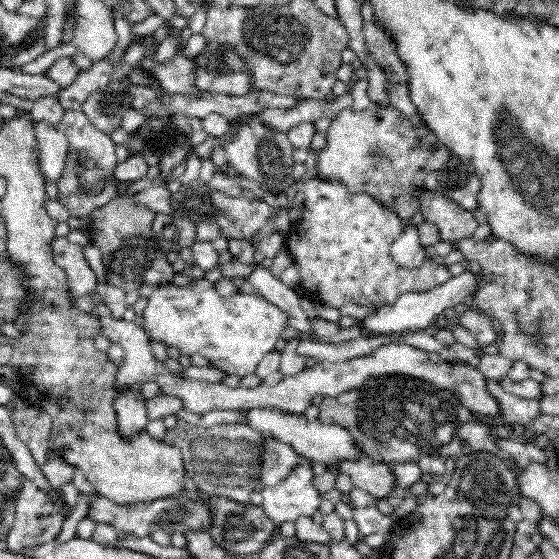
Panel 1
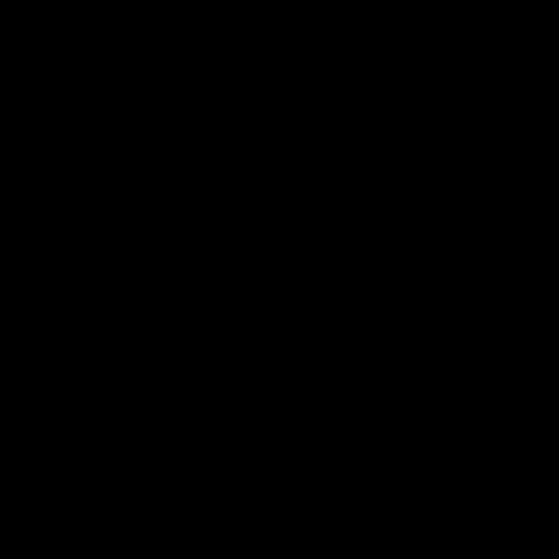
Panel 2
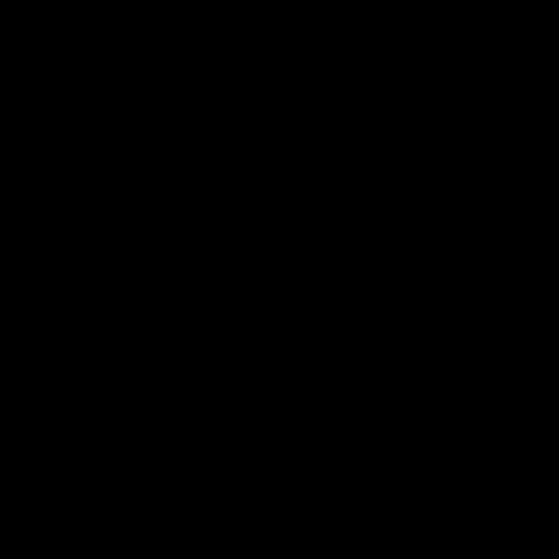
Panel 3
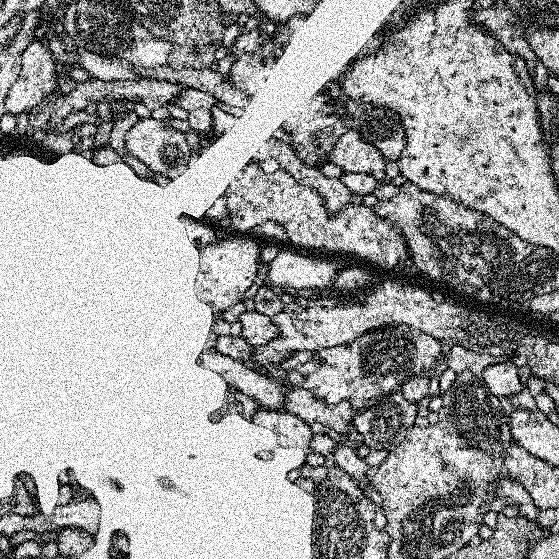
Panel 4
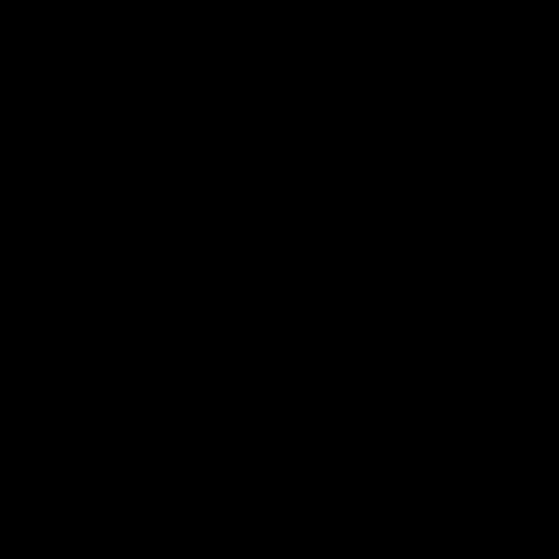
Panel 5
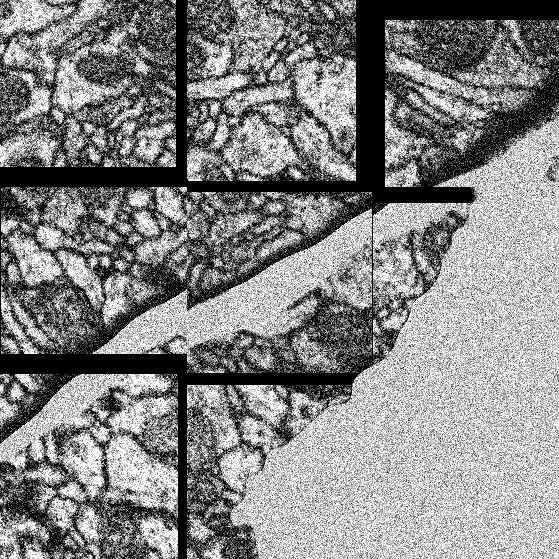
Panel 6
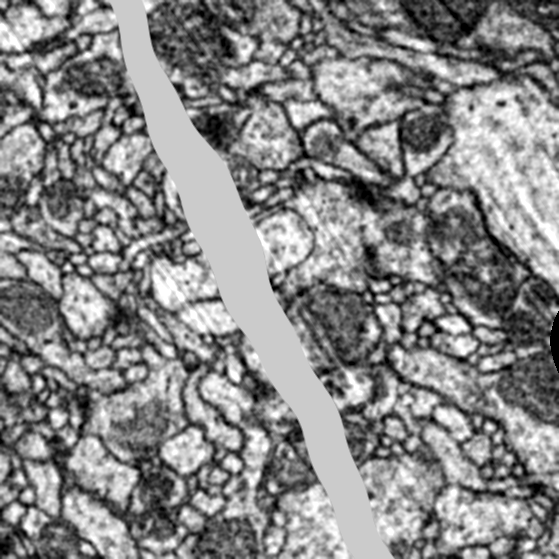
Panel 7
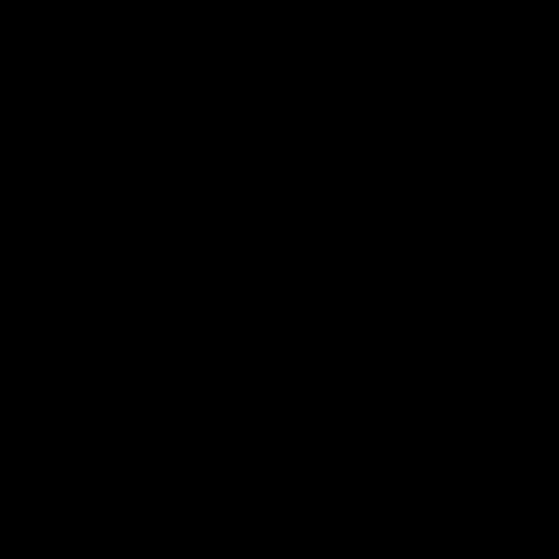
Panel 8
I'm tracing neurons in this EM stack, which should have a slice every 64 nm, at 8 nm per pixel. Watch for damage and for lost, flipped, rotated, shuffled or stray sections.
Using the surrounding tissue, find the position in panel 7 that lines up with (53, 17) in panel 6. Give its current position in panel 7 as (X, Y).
(44, 29)

